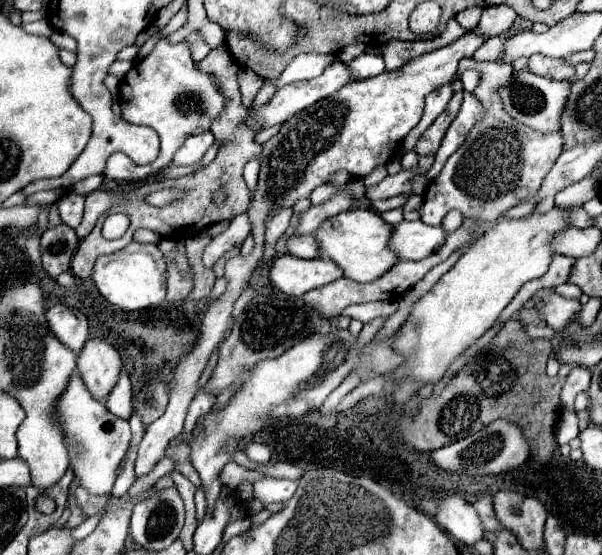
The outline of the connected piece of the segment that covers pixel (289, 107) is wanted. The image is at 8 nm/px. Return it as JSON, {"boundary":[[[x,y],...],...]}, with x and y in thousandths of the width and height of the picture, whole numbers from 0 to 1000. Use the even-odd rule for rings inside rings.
{"boundary":[[[558,110],[551,117],[545,117],[538,124],[535,135],[528,135],[525,142],[515,142],[515,146],[492,146],[485,153],[475,153],[468,160],[458,164],[458,171],[452,175],[449,186],[442,186],[439,193],[432,196],[415,196],[415,222],[422,225],[439,225],[439,229],[449,229],[449,225],[462,225],[462,222],[472,222],[475,214],[482,214],[485,207],[505,200],[505,193],[515,193],[518,186],[528,186],[532,178],[542,178],[545,171],[555,171],[558,164],[565,164],[565,157],[585,150],[588,139],[585,139],[585,128],[575,114],[568,110]]]}

